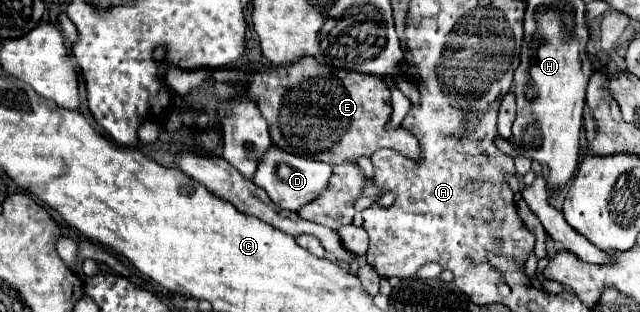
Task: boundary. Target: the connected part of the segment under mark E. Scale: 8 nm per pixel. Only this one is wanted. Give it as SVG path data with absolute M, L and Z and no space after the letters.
M302 57L286 67L264 67L252 73L246 85L242 85L242 77L244 73L240 71L212 71L214 81L234 85L256 101L262 117L268 121L272 143L292 155L340 165L388 147L414 161L422 157L414 135L402 127L396 131L386 129L390 121L390 91L382 77L332 69L314 57Z

